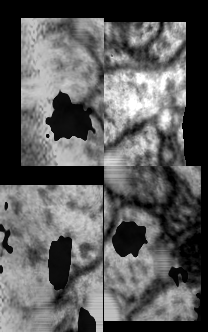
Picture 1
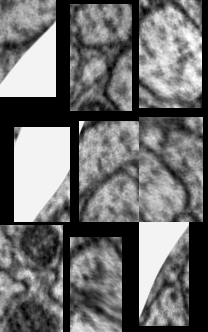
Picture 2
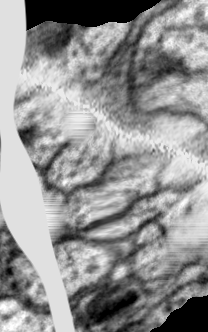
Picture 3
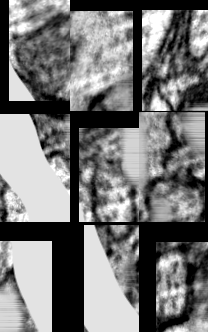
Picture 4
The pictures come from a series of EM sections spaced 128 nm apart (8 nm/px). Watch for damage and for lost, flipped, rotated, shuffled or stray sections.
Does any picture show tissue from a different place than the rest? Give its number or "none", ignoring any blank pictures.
none

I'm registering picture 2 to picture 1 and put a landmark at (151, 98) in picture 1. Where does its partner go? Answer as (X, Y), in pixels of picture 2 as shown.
(138, 138)

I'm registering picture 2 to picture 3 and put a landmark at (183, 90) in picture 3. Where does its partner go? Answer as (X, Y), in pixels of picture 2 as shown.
(11, 38)

